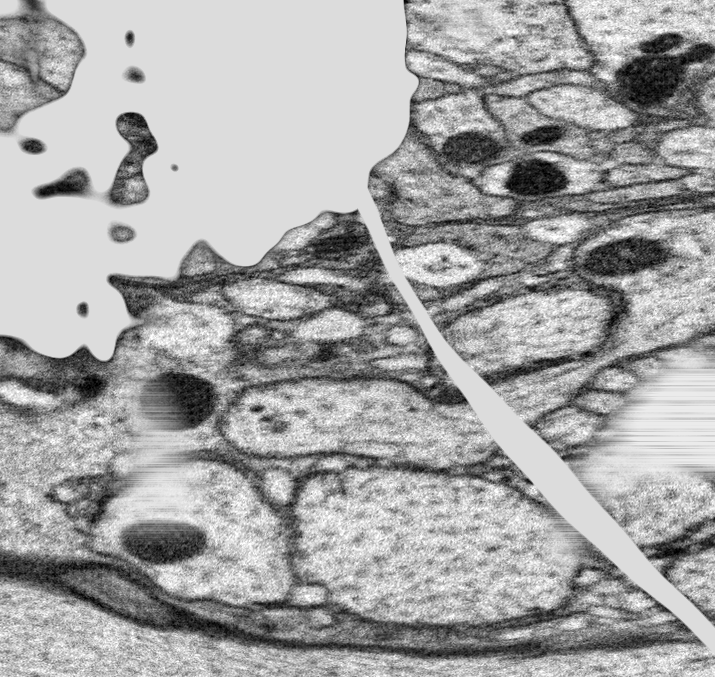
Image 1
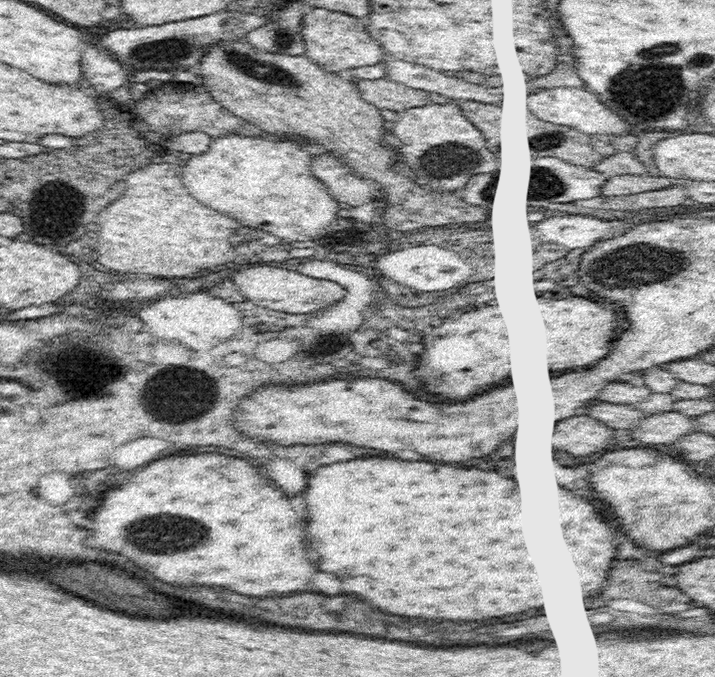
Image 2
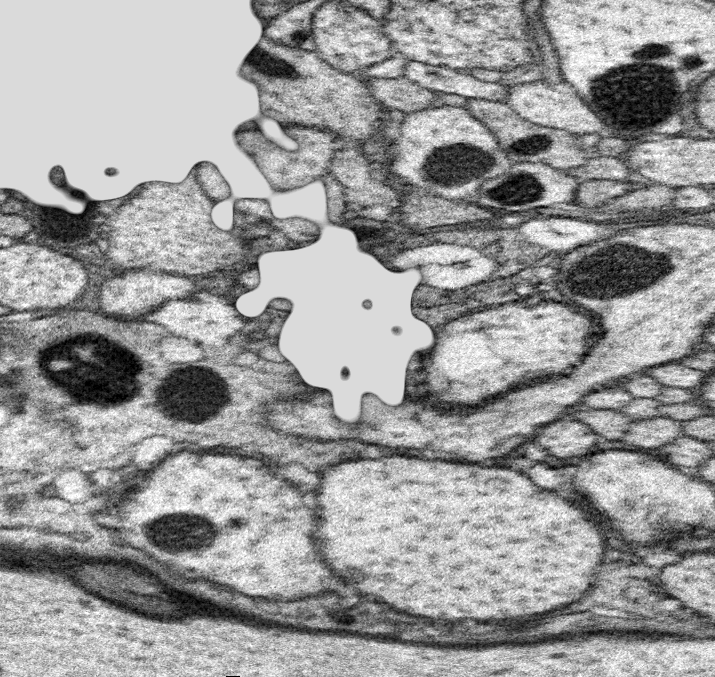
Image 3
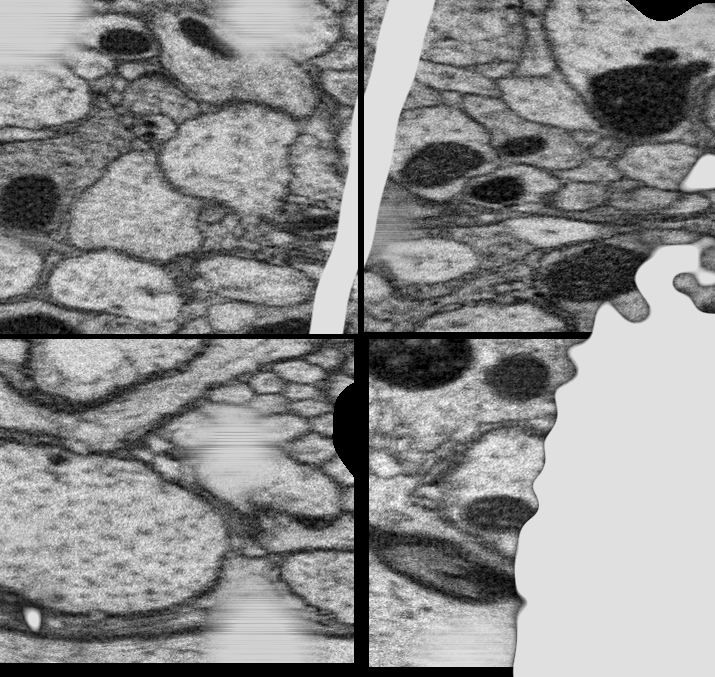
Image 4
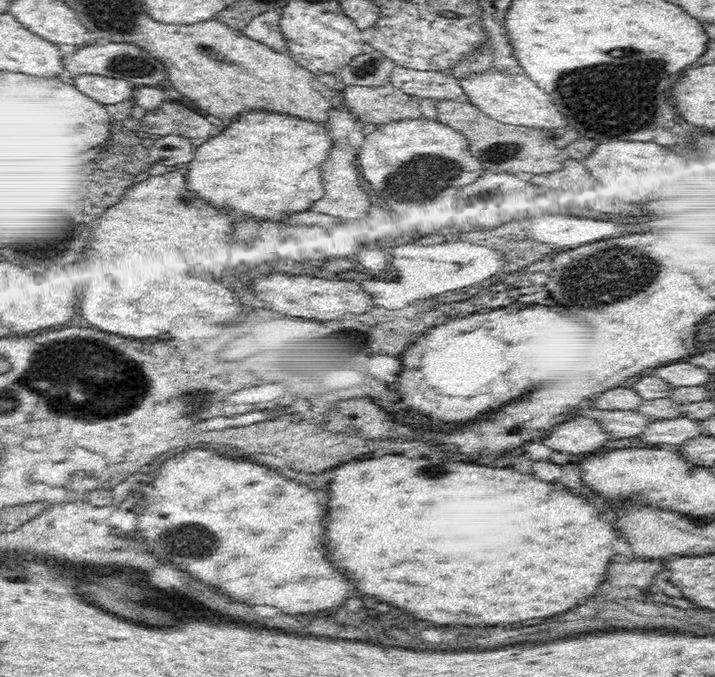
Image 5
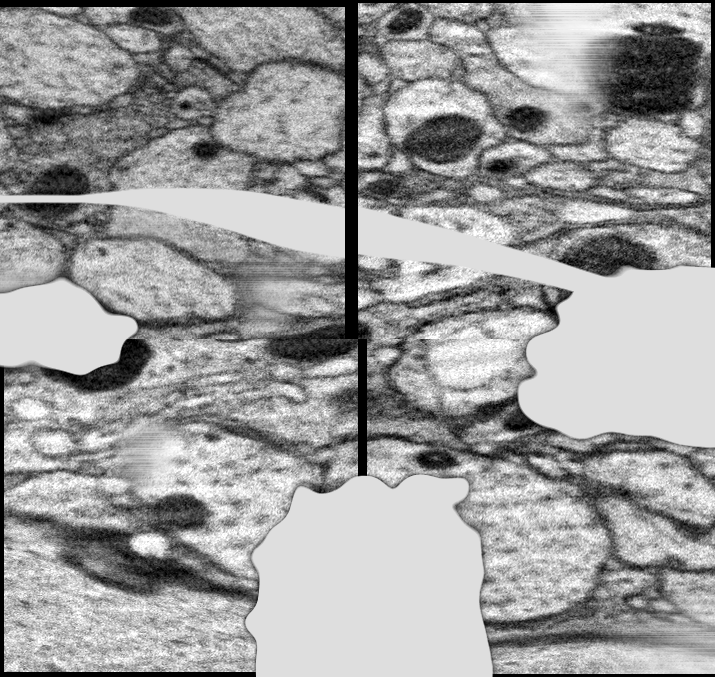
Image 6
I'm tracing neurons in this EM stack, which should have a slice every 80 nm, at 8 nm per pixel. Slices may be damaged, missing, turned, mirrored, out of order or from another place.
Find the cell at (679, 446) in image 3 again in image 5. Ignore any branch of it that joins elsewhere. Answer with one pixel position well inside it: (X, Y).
(705, 450)

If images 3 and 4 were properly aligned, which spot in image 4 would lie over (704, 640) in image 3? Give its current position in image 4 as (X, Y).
(320, 636)

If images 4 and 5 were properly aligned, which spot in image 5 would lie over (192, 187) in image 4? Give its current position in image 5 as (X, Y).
(217, 208)

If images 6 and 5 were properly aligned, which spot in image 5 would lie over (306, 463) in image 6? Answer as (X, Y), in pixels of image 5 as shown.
(314, 486)

